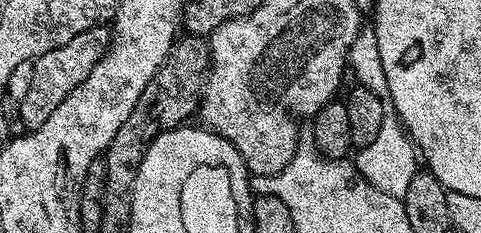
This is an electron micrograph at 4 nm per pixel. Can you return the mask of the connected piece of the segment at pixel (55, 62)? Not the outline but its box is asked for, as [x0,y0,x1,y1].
[18,26,111,129]

